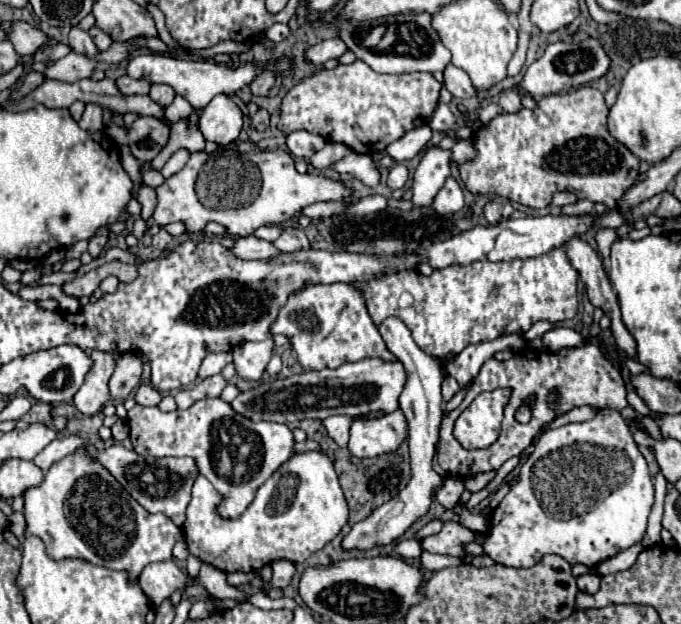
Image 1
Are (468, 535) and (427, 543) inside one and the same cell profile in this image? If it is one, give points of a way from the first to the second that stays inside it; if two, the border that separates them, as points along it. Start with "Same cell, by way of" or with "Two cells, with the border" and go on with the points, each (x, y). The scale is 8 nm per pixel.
Same cell, by way of (448, 540)

